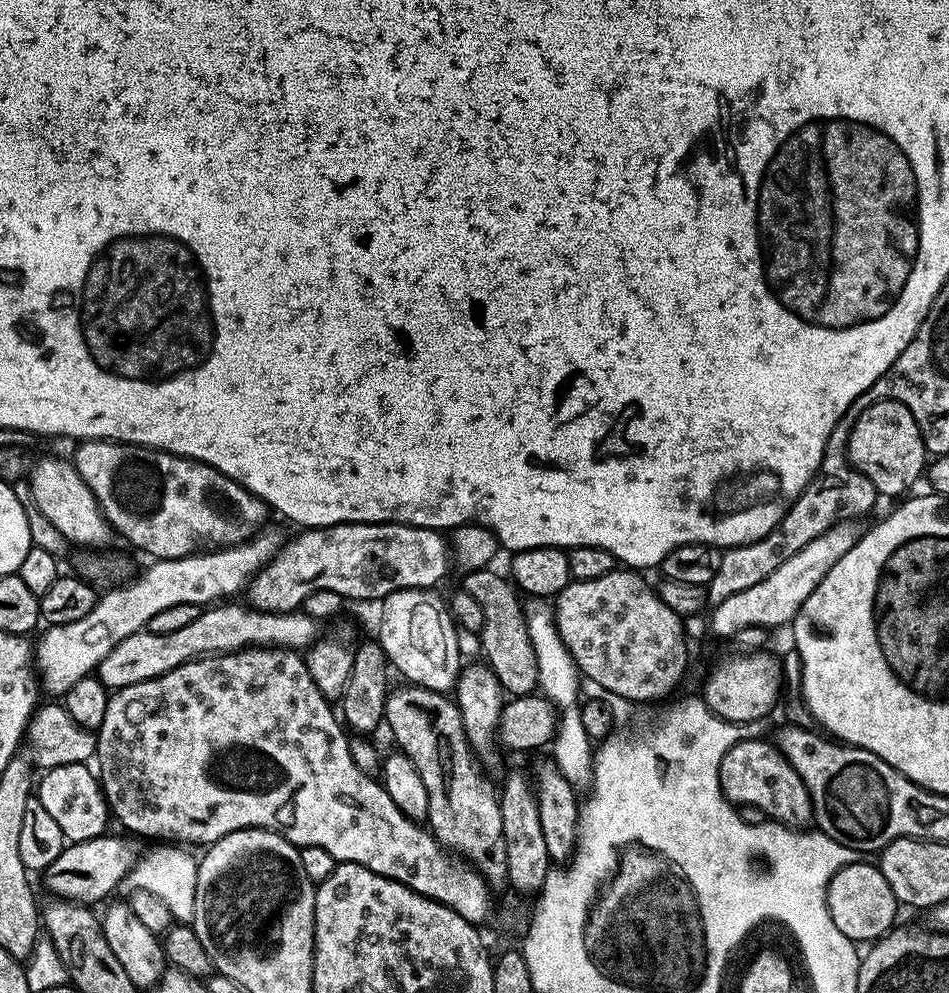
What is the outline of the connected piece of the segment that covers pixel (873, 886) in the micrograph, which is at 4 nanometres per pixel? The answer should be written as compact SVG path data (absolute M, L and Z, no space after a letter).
M857 862L842 866L842 870L838 870L834 878L830 878L826 890L826 902L830 918L834 918L834 926L854 942L861 942L860 940L875 942L880 937L888 935L897 923L896 895L894 890L890 890L890 882L886 882L886 878L875 863Z

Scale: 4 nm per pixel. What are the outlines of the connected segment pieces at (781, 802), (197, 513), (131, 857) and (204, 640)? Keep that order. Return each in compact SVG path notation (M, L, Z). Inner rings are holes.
M753 738L750 740L737 740L732 745L730 751L724 755L720 763L720 788L724 792L724 797L734 806L745 804L748 808L757 808L760 812L765 812L769 821L786 824L790 828L803 829L804 824L813 819L812 799L794 766L785 758L775 743L764 741L764 738Z
M86 440L75 447L74 463L78 474L82 474L82 480L90 486L104 517L119 535L121 532L134 547L152 556L148 558L177 560L196 552L241 544L265 527L267 520L264 519L270 516L270 509L263 500L209 464L141 444L121 444L118 440Z
M105 834L89 840L69 843L62 850L62 854L54 858L51 866L44 869L42 879L44 879L45 886L52 891L53 897L74 900L85 906L96 906L99 900L107 901L109 899L107 896L120 883L123 885L127 881L138 859L137 841L132 838L127 839L123 840L120 836Z
M220 602L215 606L208 606L201 611L194 622L189 622L182 630L174 630L174 634L154 634L147 630L141 630L130 634L130 638L124 638L122 642L102 658L98 669L101 682L110 690L134 686L134 682L146 682L150 678L158 678L186 662L196 660L199 656L223 654L225 652L238 652L241 648L291 648L293 650L307 650L318 639L317 621L310 619L303 610L295 612L260 612L258 609L245 606L243 603Z

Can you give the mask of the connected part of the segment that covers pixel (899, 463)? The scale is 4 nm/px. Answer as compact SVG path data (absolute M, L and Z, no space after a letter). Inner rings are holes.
M879 400L874 402L874 406L866 406L862 414L854 422L850 430L848 439L848 462L862 473L870 482L874 482L877 493L884 496L903 497L907 488L912 488L916 484L916 479L923 477L926 472L926 453L922 442L922 430L918 430L918 422L914 422L914 414L902 402L897 400Z

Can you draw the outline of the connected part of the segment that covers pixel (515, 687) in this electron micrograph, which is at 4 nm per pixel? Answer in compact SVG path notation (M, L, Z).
M487 566L469 571L462 588L478 601L478 606L484 608L482 630L479 632L483 659L509 697L526 696L535 693L538 688L538 658L534 658L522 596L507 575L499 576L491 570Z

